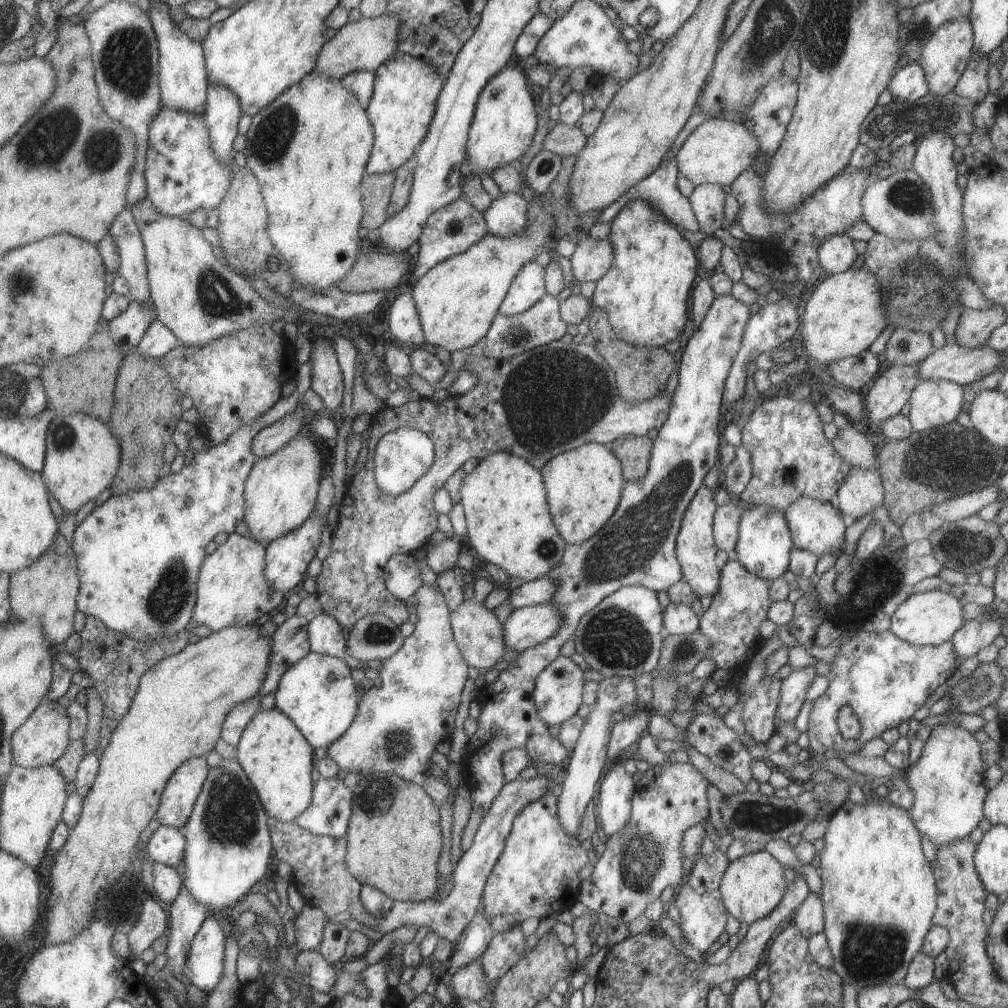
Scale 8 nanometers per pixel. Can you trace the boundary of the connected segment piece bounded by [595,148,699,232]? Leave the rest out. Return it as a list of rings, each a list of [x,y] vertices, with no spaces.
[[[667,150],[663,156],[658,168],[641,180],[639,183],[632,185],[632,188],[627,193],[624,193],[616,202],[602,209],[600,214],[596,216],[596,223],[611,223],[614,220],[615,214],[630,200],[644,199],[647,200],[657,211],[660,211],[669,221],[672,221],[678,226],[682,226],[684,230],[696,232],[699,230],[699,222],[691,207],[689,198],[684,197],[676,186],[678,180],[679,168],[677,167],[677,158],[674,156],[674,150]]]

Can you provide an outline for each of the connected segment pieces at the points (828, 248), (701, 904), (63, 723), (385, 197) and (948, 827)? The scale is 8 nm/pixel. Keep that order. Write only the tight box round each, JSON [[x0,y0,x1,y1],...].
[[818,233,857,275],[674,849,730,953],[11,699,71,768],[361,172,395,231],[906,722,988,848]]

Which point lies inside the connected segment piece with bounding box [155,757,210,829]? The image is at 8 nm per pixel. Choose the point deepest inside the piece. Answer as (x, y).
(178, 798)

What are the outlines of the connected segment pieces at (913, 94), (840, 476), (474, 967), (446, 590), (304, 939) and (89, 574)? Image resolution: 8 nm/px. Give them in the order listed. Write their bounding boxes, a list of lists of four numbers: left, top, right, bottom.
[[888,61,929,103],[738,397,851,512],[451,959,492,1002],[436,557,484,610],[295,903,328,951],[71,362,311,641]]

